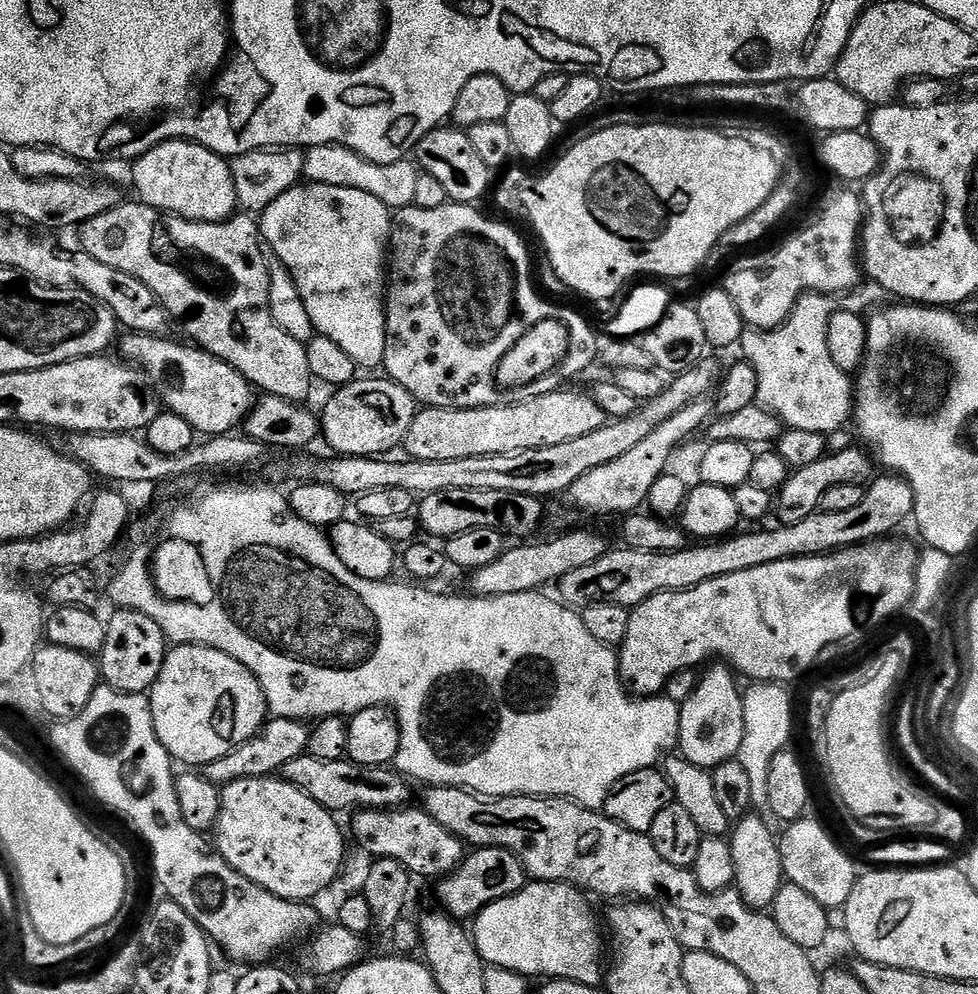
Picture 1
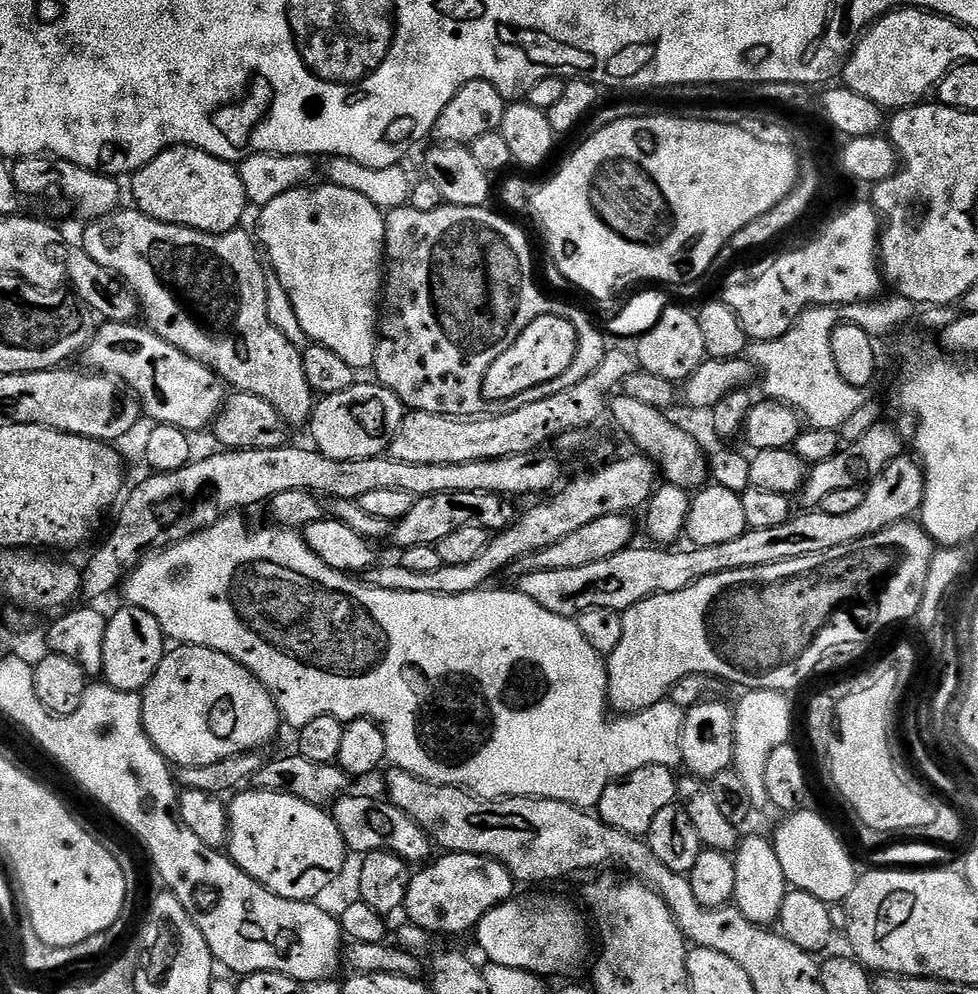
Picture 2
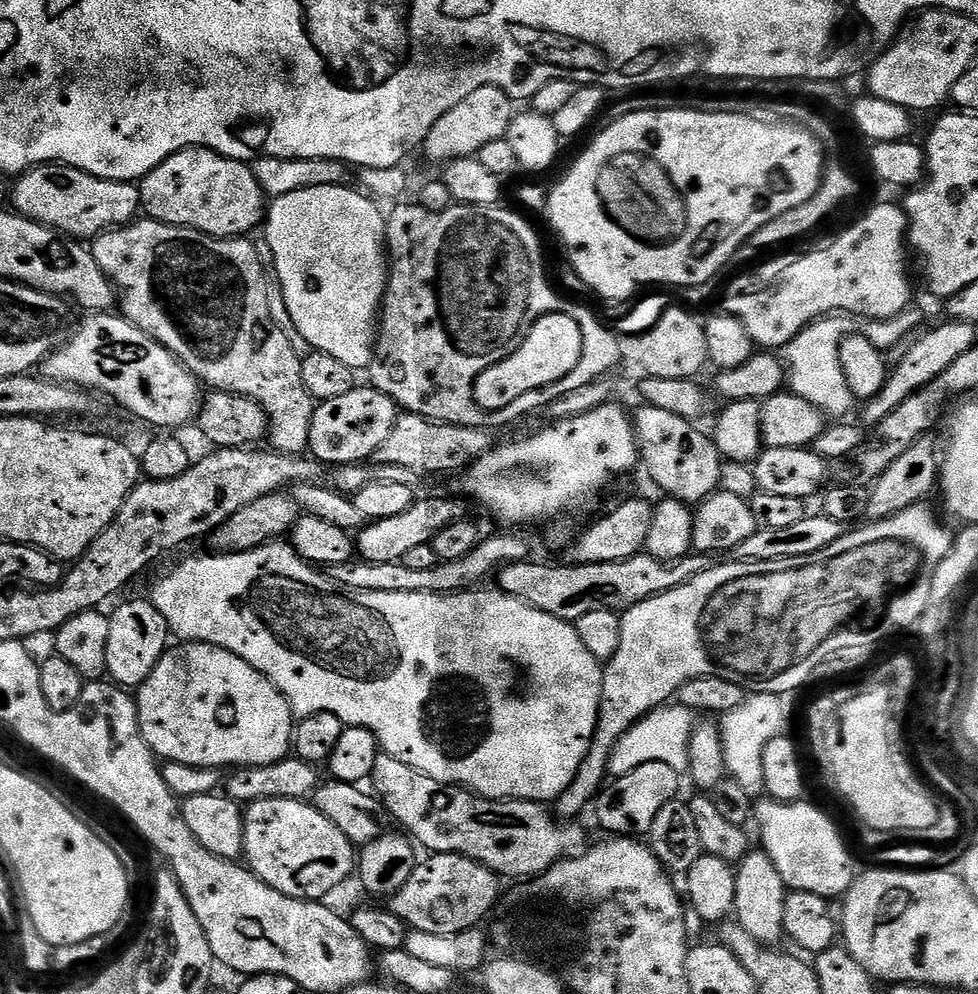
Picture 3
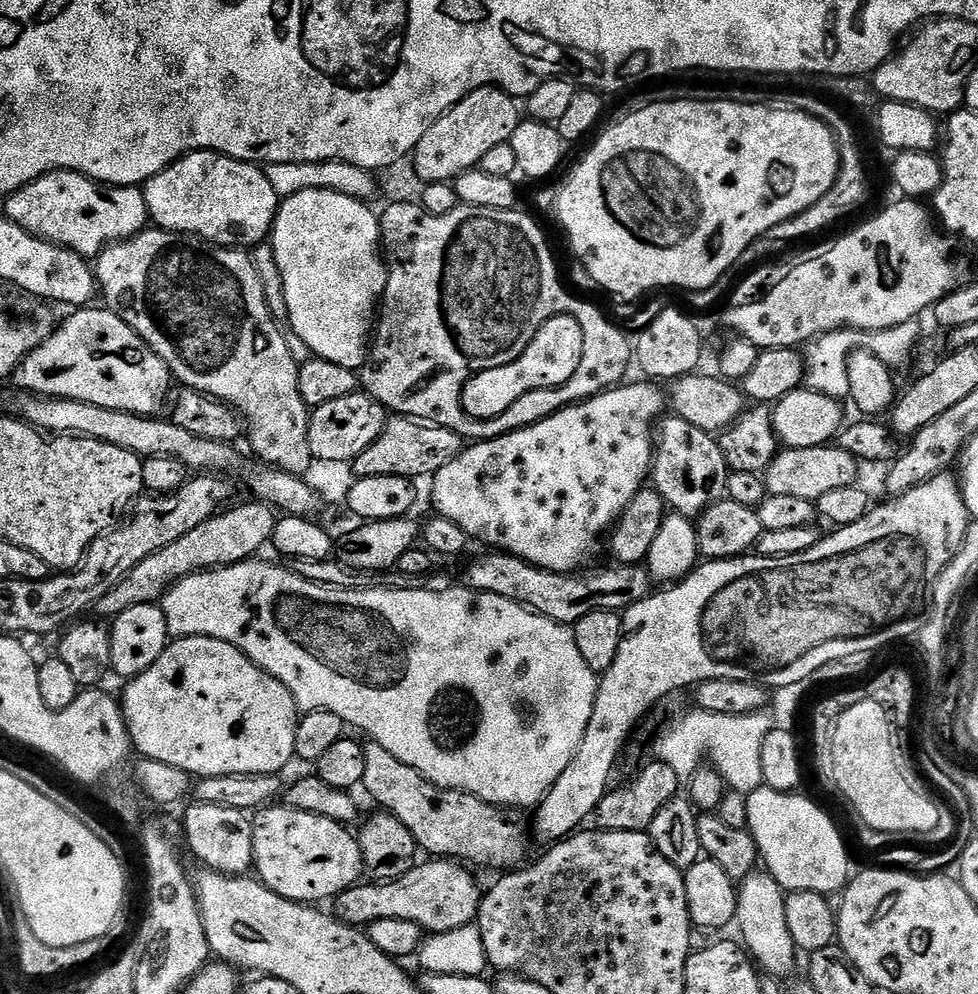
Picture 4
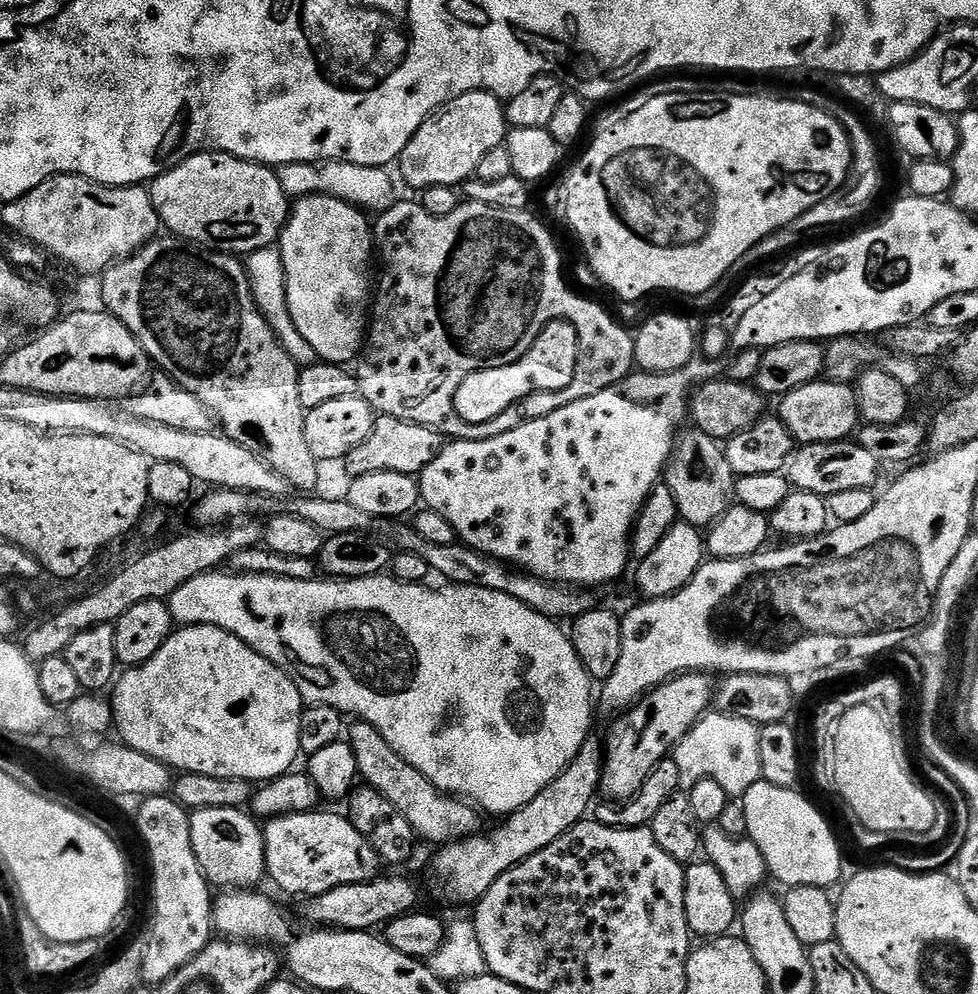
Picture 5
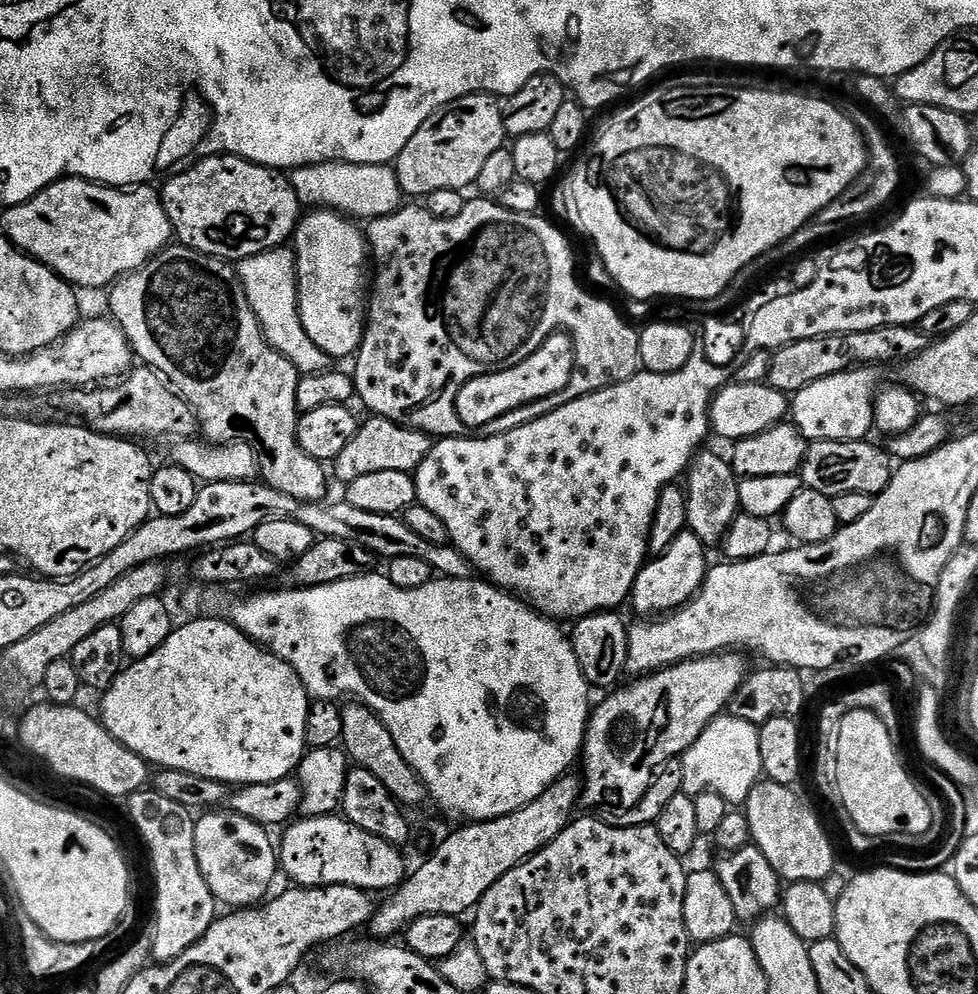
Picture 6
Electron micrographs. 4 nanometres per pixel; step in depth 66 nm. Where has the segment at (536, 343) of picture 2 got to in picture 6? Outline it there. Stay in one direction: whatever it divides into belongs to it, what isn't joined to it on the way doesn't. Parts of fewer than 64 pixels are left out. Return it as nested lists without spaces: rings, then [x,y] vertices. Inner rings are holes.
[[[558,331],[518,366],[471,379],[459,391],[458,398],[455,400],[455,409],[458,410],[458,416],[465,429],[479,430],[488,422],[501,417],[502,414],[530,406],[534,401],[556,396],[569,384],[575,367],[576,348],[573,346],[572,338],[569,334]]]

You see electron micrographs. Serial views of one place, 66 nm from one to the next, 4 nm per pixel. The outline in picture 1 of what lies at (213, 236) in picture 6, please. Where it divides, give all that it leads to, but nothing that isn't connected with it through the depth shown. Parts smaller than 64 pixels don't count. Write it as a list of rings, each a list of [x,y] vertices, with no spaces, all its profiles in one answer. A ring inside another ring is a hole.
[[[182,139],[156,144],[137,158],[131,168],[139,203],[154,210],[203,224],[221,224],[223,220],[231,220],[237,211],[231,163],[201,144]]]

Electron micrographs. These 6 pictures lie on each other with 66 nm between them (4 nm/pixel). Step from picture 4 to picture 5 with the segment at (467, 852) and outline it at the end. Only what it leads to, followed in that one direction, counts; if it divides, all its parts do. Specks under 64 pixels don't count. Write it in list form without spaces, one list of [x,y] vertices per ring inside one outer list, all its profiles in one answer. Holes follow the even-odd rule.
[[[363,722],[353,725],[353,728],[351,725],[347,729],[346,740],[354,750],[359,779],[367,787],[378,790],[378,794],[382,794],[382,798],[386,798],[386,802],[390,802],[390,806],[394,806],[394,810],[398,810],[398,814],[410,822],[421,841],[429,840],[435,846],[443,846],[463,842],[481,831],[481,813],[471,803],[435,788],[421,772],[410,766],[410,762],[403,760],[393,750],[390,742],[386,742],[386,738],[382,738],[374,726]]]

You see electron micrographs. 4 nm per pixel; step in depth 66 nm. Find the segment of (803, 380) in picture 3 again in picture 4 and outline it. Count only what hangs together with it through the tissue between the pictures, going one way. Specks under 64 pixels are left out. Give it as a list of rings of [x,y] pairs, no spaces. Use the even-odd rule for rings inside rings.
[[[915,316],[910,318],[910,322],[902,322],[886,330],[861,332],[858,328],[839,328],[833,332],[824,332],[815,340],[808,341],[802,352],[807,387],[818,394],[843,401],[848,394],[848,360],[853,352],[861,350],[874,354],[878,362],[893,370],[906,367],[912,360],[912,351],[915,350],[920,335],[928,328],[926,321],[927,319]]]

